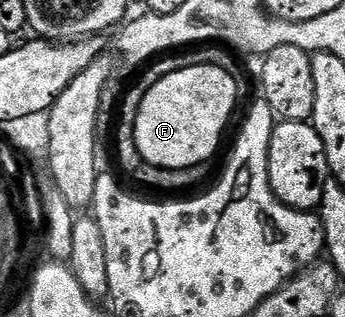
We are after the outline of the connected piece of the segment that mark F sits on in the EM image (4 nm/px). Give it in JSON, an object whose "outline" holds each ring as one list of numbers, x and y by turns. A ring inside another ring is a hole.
{"outline":[[189,66,161,78,149,94,141,102,141,110,137,110,135,123,135,141,137,150,146,164,155,168,196,168,198,164,208,163,211,155,219,148,219,139,231,120,231,111,235,108,235,99,239,96,239,88,235,85,236,77,217,66]]}

